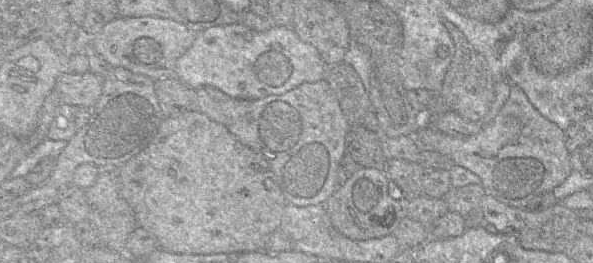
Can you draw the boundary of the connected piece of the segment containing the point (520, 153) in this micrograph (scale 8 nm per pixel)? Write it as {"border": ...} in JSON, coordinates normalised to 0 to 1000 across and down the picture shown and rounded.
{"border":[[[865,327],[860,361],[840,430],[809,502],[791,521],[764,521],[750,510],[730,475],[720,471],[698,513],[708,570],[730,570],[757,597],[764,624],[781,631],[799,654],[811,681],[820,738],[874,791],[887,791],[902,745],[931,726],[944,703],[965,654],[953,513],[938,471],[916,445],[894,392],[875,327]]]}

